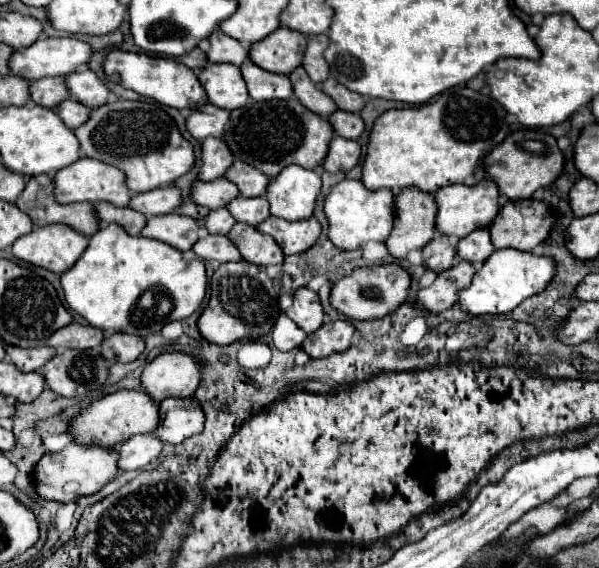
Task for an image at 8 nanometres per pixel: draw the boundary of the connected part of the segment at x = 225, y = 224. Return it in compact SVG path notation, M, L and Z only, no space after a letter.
M218 209L218 211L210 211L210 215L206 217L206 229L208 233L214 235L228 235L230 229L234 227L236 219L230 215L228 209Z

